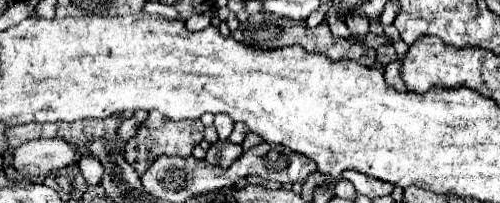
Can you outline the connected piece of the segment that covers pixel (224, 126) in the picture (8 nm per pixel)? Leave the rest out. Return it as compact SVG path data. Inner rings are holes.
M217 114L215 116L215 128L217 128L219 140L227 140L231 130L233 130L233 120L227 114Z

